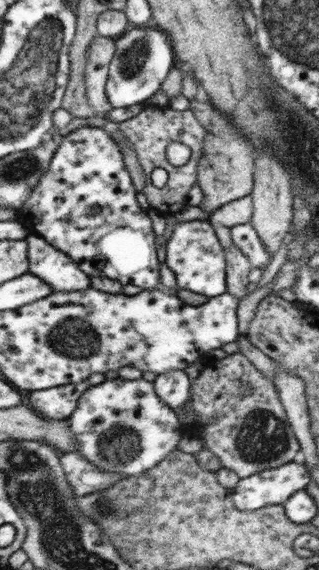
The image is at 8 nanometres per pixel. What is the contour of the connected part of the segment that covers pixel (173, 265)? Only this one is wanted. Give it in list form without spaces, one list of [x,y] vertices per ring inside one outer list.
[[[208,219],[176,223],[166,243],[165,259],[166,265],[174,272],[180,290],[188,289],[209,298],[227,293],[226,254],[212,226]]]

